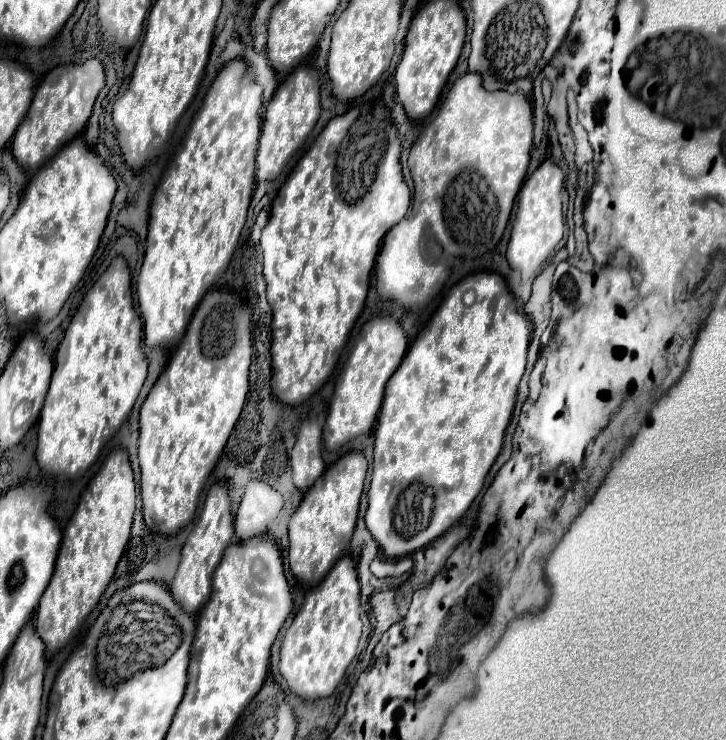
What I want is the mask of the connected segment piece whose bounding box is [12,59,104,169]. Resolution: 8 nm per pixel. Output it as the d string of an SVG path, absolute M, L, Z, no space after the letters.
M96 59L78 65L54 67L38 87L26 119L14 133L12 155L18 161L18 165L26 169L38 169L52 155L56 155L60 147L78 137L92 115L94 101L102 87L104 87L104 69Z

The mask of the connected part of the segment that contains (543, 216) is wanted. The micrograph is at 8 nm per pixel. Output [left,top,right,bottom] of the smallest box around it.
[508,159,564,279]

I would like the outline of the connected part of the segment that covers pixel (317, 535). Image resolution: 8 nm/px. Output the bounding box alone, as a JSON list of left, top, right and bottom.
[288,451,368,585]

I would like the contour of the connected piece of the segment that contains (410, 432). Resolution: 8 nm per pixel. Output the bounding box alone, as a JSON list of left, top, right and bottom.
[366,273,530,559]

